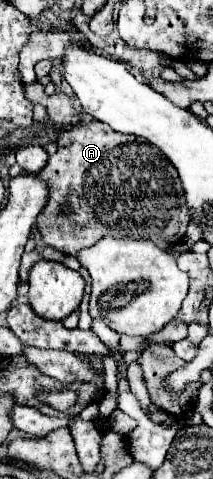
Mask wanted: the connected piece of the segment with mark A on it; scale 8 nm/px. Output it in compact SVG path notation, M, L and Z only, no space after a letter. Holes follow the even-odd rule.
M98 120L84 122L76 128L62 130L57 137L56 154L48 158L48 164L38 172L38 180L48 184L50 196L46 208L38 214L36 230L42 240L66 256L78 256L80 250L94 246L104 236L114 238L144 238L158 244L162 250L184 240L184 232L190 220L188 206L184 202L180 178L168 158L152 144L138 136L114 132L108 124ZM70 204L72 212L68 216L58 216L62 206Z

